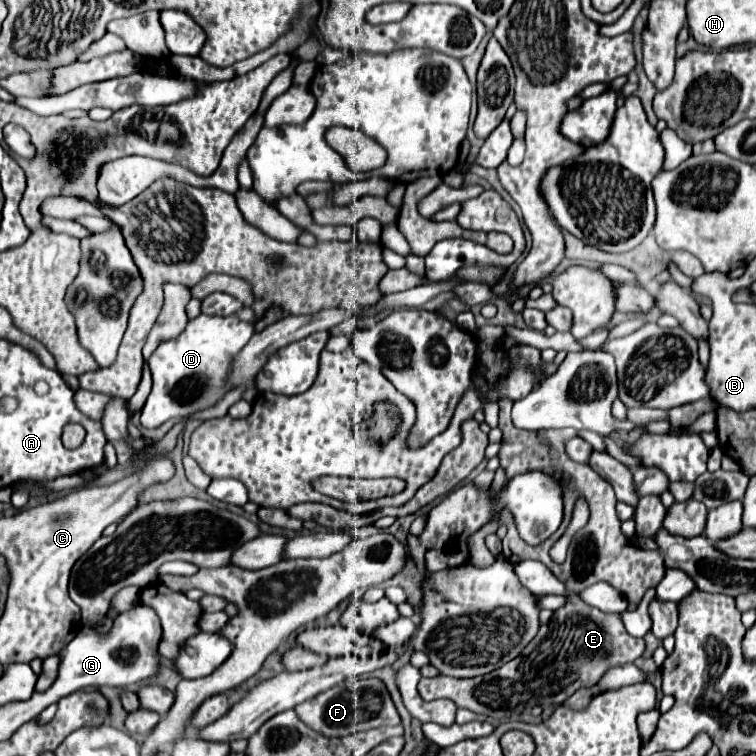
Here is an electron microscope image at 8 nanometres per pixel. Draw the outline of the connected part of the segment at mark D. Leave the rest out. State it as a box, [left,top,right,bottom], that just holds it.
[141,315,253,429]

